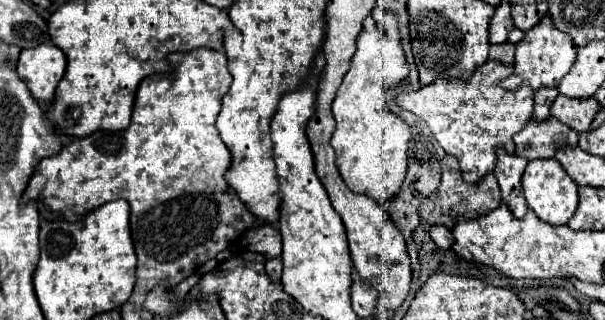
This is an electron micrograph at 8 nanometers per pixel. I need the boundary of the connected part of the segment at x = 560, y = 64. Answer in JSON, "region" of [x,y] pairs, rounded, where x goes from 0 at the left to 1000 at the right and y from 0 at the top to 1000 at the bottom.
{"region":[[[901,50],[891,81],[884,81],[881,94],[871,94],[868,113],[851,138],[851,219],[841,244],[835,244],[828,256],[831,275],[838,281],[855,281],[861,250],[871,250],[874,269],[881,281],[888,281],[891,269],[921,269],[927,256],[927,244],[940,225],[940,213],[950,194],[954,175],[954,144],[950,131],[944,131],[944,119],[937,119],[937,106],[917,94],[914,69],[907,50]]]}

